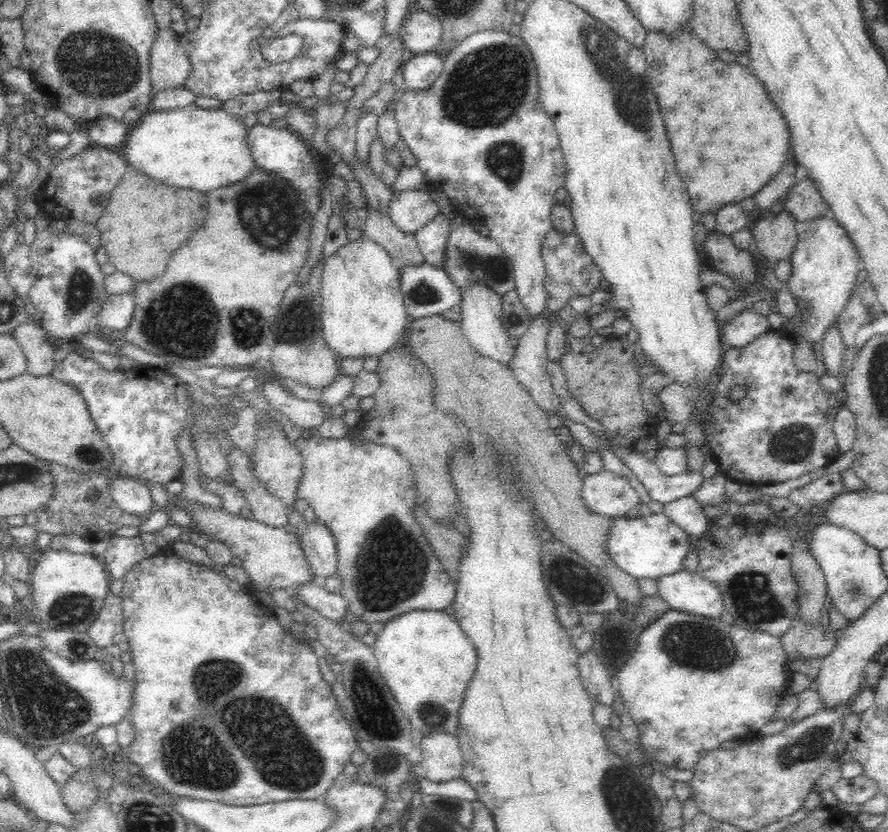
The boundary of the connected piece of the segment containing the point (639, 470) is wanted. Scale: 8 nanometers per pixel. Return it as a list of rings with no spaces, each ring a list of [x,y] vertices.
[[[612,436],[608,437],[610,449],[642,482],[651,501],[670,503],[682,496],[694,495],[704,482],[700,472],[686,471],[675,475],[665,475],[651,460],[651,454],[625,452]]]

